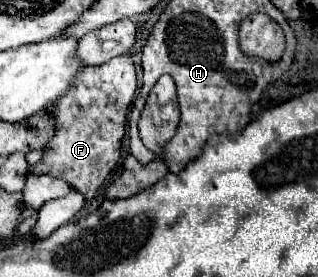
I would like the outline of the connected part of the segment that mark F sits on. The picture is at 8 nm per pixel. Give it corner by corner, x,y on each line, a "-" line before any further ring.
129,55
113,57
103,65
85,67
81,81
69,89
61,103
49,105
49,111
57,119
57,135
45,147
43,161
31,167
31,173
49,173
61,177
73,189
81,191
85,199
91,199
121,157
127,113
135,95
137,73

